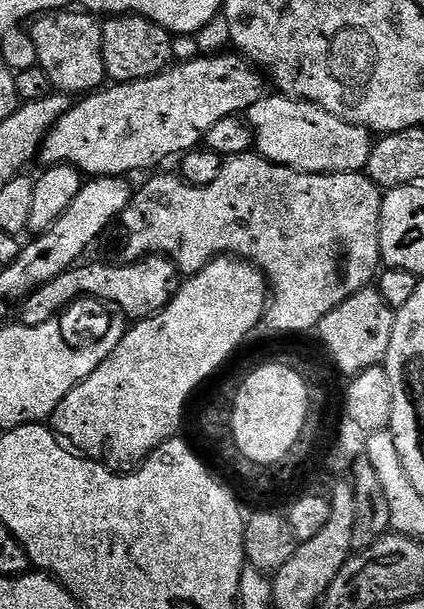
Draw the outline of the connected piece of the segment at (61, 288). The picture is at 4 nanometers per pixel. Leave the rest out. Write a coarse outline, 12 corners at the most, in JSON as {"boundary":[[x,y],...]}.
{"boundary":[[165,256],[67,270],[21,303],[21,325],[83,296],[151,318],[184,281]]}

